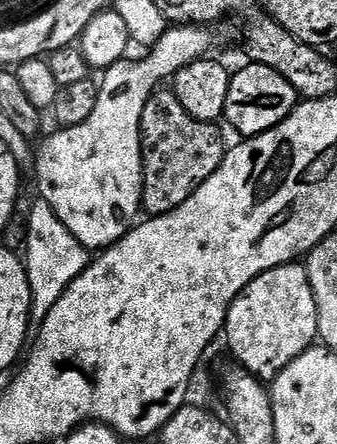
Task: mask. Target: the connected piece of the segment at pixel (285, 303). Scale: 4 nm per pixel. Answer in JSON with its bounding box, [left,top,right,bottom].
[224,262,319,382]

